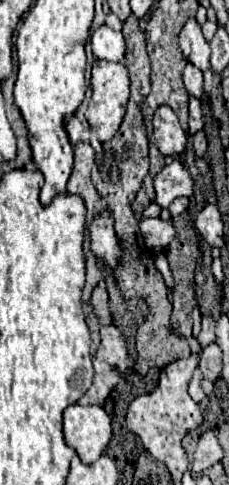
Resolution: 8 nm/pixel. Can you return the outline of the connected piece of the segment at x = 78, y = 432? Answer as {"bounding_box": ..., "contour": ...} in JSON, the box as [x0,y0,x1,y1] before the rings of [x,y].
{"bounding_box":[63,403,112,465],"contour":[[[75,403],[75,405],[69,405],[65,409],[63,433],[65,433],[67,445],[73,447],[77,451],[77,455],[81,457],[81,461],[89,465],[89,463],[97,461],[103,455],[105,447],[109,445],[109,441],[112,439],[111,417],[105,413],[105,409],[101,405],[87,405],[87,407],[83,407],[83,405]]]}

